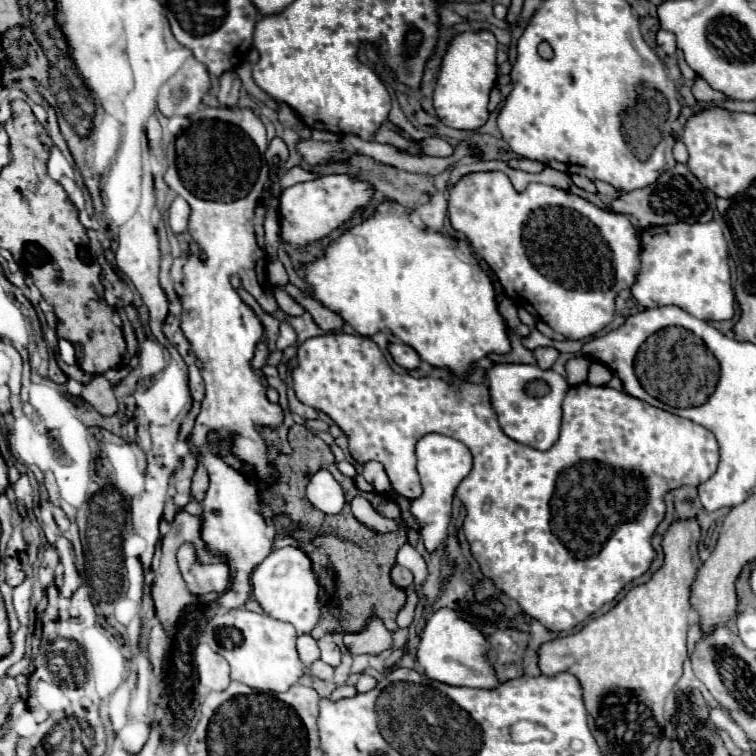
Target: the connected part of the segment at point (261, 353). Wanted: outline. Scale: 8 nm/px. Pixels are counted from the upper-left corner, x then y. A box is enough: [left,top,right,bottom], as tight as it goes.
[250,342,268,372]

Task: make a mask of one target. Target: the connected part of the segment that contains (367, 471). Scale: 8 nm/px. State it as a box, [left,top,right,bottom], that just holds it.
[362,462,390,494]

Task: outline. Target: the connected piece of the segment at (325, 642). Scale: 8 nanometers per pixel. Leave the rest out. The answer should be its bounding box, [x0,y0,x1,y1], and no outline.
[318,638,340,666]

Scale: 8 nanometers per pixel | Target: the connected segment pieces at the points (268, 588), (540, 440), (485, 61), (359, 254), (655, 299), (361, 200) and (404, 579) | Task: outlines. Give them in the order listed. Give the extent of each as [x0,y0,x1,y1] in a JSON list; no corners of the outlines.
[[252,546,320,634],[486,364,568,450],[433,30,496,130],[304,200,510,378],[630,222,736,320],[280,174,374,244],[390,564,414,588]]

